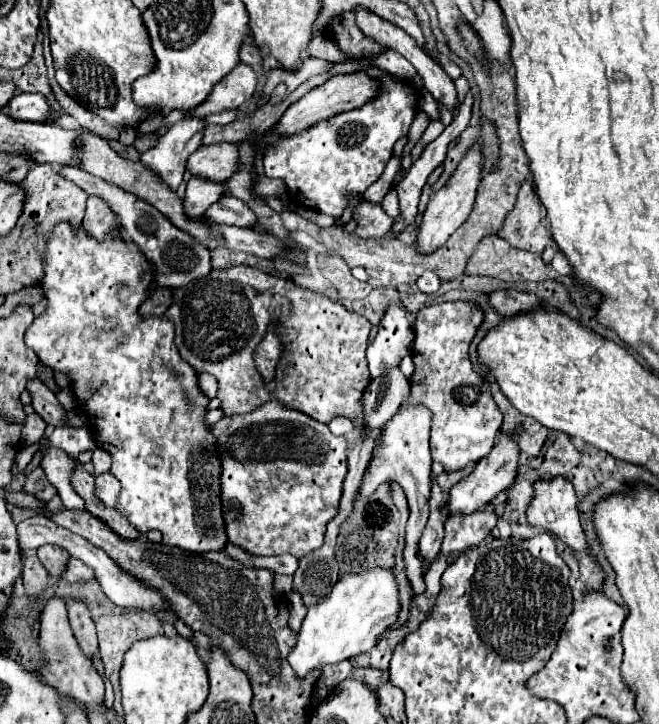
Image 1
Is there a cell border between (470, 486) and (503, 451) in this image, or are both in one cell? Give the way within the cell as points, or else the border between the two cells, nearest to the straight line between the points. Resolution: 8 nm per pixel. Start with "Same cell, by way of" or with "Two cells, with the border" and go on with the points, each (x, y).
Same cell, by way of (476, 480)

